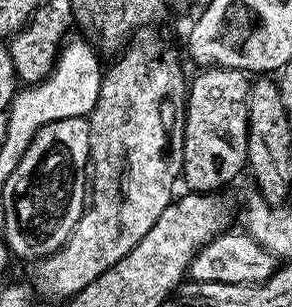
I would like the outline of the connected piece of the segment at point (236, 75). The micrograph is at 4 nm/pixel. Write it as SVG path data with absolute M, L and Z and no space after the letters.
M202 68L199 71L199 76L195 78L190 84L190 93L186 96L186 121L182 124L182 172L180 168L180 180L187 185L185 186L189 191L200 192L203 194L214 194L219 190L218 188L226 188L234 179L237 178L241 172L247 167L246 151L248 150L248 134L249 134L249 90L251 81L248 79L247 73L240 71L239 68Z

